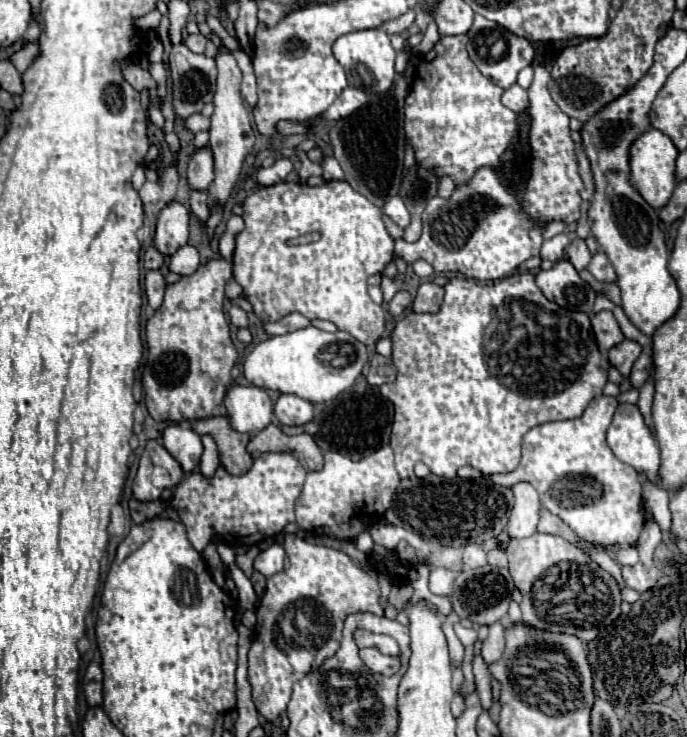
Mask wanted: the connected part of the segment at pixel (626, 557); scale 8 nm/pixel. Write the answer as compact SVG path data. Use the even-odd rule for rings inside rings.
M623 547L615 553L615 559L621 563L621 565L635 565L637 559L639 559L639 553L635 547Z

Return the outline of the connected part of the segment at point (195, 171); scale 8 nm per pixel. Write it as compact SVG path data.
M203 147L191 155L187 167L187 185L193 191L207 191L213 183L213 155L211 149Z

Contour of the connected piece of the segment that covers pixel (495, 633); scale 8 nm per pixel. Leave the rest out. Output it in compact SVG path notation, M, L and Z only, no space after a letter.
M497 621L489 627L489 637L483 641L481 647L481 657L487 663L497 663L505 651L505 623Z

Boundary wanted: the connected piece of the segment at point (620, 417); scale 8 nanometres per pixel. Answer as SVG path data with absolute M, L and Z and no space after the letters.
M619 403L617 413L613 417L613 423L611 423L609 431L607 431L607 443L609 443L611 451L617 455L617 459L621 459L623 463L631 465L635 471L639 471L641 475L645 475L647 481L651 481L651 483L657 483L659 481L661 451L657 447L655 437L649 431L649 427L643 423L643 417L641 417L637 405Z

